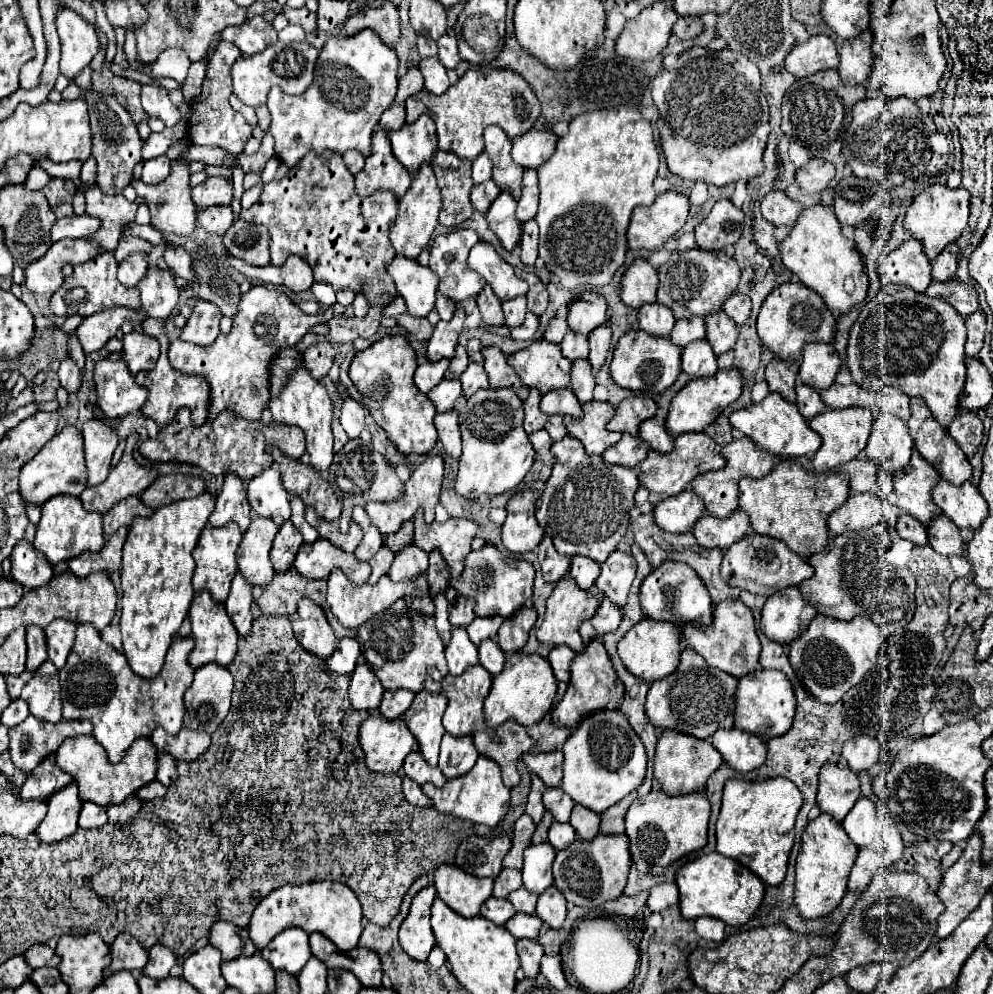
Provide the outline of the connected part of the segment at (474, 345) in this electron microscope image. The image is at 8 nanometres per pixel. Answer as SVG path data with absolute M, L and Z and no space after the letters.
M472 338L472 340L468 340L468 344L466 344L466 350L468 350L468 356L470 356L470 360L474 360L474 362L478 362L478 364L482 364L484 360L484 356L482 356L482 344L480 344L480 340L476 340L476 338Z

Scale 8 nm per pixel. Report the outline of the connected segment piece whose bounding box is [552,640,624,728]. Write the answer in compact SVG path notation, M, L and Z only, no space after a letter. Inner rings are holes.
M592 640L584 652L580 652L572 662L572 678L568 682L568 690L560 702L554 706L552 722L556 726L570 726L576 728L586 716L596 710L606 708L620 708L624 698L624 684L616 674L616 668L602 644L602 640Z

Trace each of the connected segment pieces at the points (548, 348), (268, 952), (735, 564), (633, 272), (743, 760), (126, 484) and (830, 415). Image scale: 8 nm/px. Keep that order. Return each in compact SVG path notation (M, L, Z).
M536 340L528 348L514 352L508 362L526 386L538 388L542 394L570 384L570 360L564 360L560 344Z
M286 928L274 940L270 940L270 944L260 950L260 954L264 960L270 962L274 970L284 970L294 976L312 956L308 934L302 928Z
M750 532L746 540L738 540L738 544L732 544L724 552L722 560L722 578L730 586L740 586L754 594L774 594L788 586L798 586L802 580L810 578L814 574L814 568L796 552L790 552L786 544L780 540L774 540L772 536L758 536L756 532Z
M636 258L622 276L622 302L632 308L640 308L642 304L656 302L656 286L658 286L658 272L656 268L644 260Z
M718 730L714 736L710 736L710 742L734 770L750 772L766 762L766 744L746 730Z
M130 434L126 438L126 450L120 458L120 462L110 470L108 478L98 484L96 488L86 488L80 496L82 504L86 510L98 510L98 512L108 512L116 502L124 500L126 496L132 494L142 494L158 476L156 468L146 468L140 466L134 456L134 444L138 442L138 434Z
M844 408L844 410L826 410L818 416L814 416L810 420L810 426L820 434L822 438L822 446L816 452L816 456L812 458L814 470L816 472L826 472L832 470L852 458L856 458L860 454L860 450L866 446L868 436L870 436L870 428L872 428L872 414L870 408Z

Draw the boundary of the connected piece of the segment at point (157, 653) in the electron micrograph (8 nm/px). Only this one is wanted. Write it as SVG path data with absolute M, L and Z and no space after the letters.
M204 492L190 500L178 500L158 508L150 518L136 516L122 550L122 646L132 670L142 678L154 678L162 666L170 642L194 598L192 550L214 510L214 496Z

